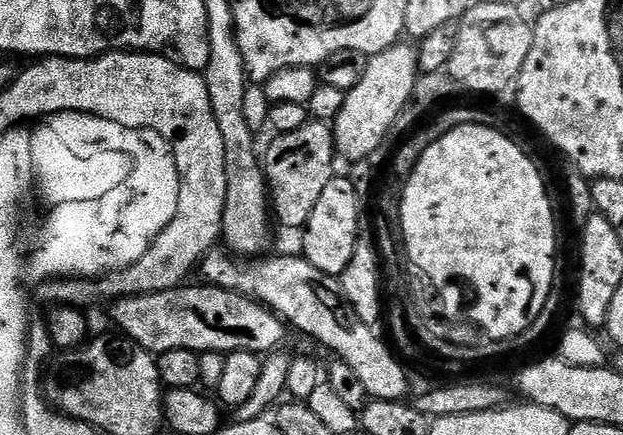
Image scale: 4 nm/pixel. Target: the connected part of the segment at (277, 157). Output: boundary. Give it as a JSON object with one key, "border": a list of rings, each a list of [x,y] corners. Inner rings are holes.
{"border":[[[310,120],[299,131],[279,133],[272,138],[269,150],[264,150],[265,183],[269,187],[271,213],[281,225],[289,229],[304,230],[307,219],[311,219],[311,211],[315,211],[315,203],[319,203],[319,195],[323,195],[323,187],[335,176],[333,157],[335,146],[333,130],[324,121]]]}

